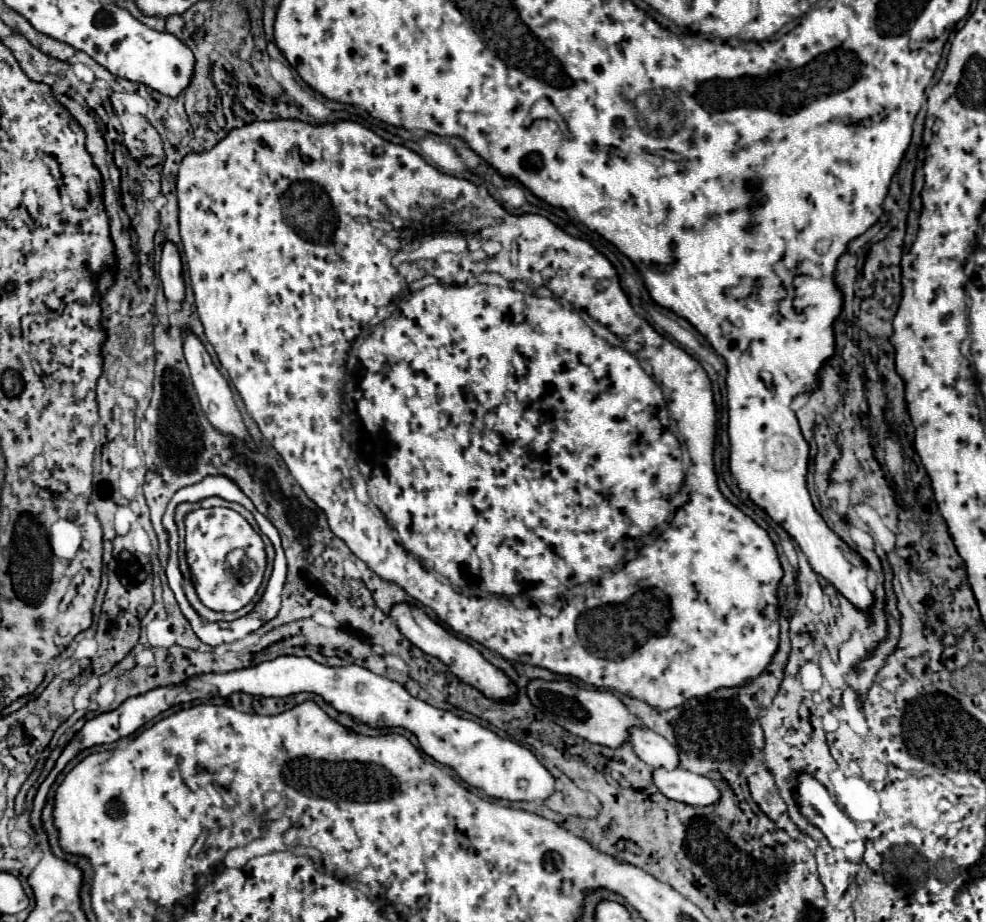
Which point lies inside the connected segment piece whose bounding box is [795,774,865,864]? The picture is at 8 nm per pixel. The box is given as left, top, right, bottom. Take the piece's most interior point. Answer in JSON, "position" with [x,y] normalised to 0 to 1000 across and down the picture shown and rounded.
{"position":[829,874]}

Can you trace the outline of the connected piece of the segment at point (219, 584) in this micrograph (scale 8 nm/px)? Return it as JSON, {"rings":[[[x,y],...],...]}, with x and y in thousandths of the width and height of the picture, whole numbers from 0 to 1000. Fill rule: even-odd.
{"rings":[[[202,551],[188,560],[188,599],[202,651],[220,664],[240,664],[261,644],[269,614],[269,590],[255,568],[234,551]]]}

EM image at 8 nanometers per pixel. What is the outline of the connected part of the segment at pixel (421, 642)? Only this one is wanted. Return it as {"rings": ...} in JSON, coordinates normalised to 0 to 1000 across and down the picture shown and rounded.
{"rings":[[[403,655],[397,662],[397,670],[403,675],[411,692],[415,692],[431,709],[449,716],[449,720],[453,720],[453,725],[457,725],[457,729],[461,729],[466,738],[470,738],[472,742],[478,742],[480,746],[486,746],[486,751],[490,751],[492,755],[498,755],[498,759],[518,759],[518,751],[522,751],[522,746],[518,746],[518,735],[510,727],[502,725],[498,718],[494,718],[488,711],[488,707],[482,705],[478,698],[461,692],[451,681],[447,681],[443,675],[439,675],[427,659]]]}

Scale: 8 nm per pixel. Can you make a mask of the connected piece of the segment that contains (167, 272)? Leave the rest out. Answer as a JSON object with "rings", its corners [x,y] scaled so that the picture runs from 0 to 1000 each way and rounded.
{"rings":[[[167,262],[163,289],[161,289],[161,302],[165,308],[167,323],[171,328],[184,330],[188,325],[188,308],[186,308],[186,289],[182,271],[175,262]]]}

